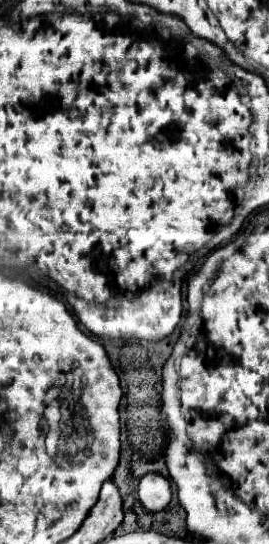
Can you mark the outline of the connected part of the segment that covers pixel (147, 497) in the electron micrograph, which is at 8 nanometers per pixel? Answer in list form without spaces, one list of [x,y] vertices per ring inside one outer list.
[[[145,473],[139,481],[137,497],[147,511],[163,511],[171,501],[171,485],[159,473]]]

